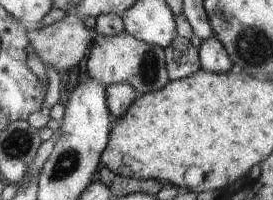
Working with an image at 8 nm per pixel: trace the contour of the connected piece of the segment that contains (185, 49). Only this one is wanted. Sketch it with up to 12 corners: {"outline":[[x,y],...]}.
{"outline":[[177,36],[164,49],[170,80],[200,70],[198,49]]}

